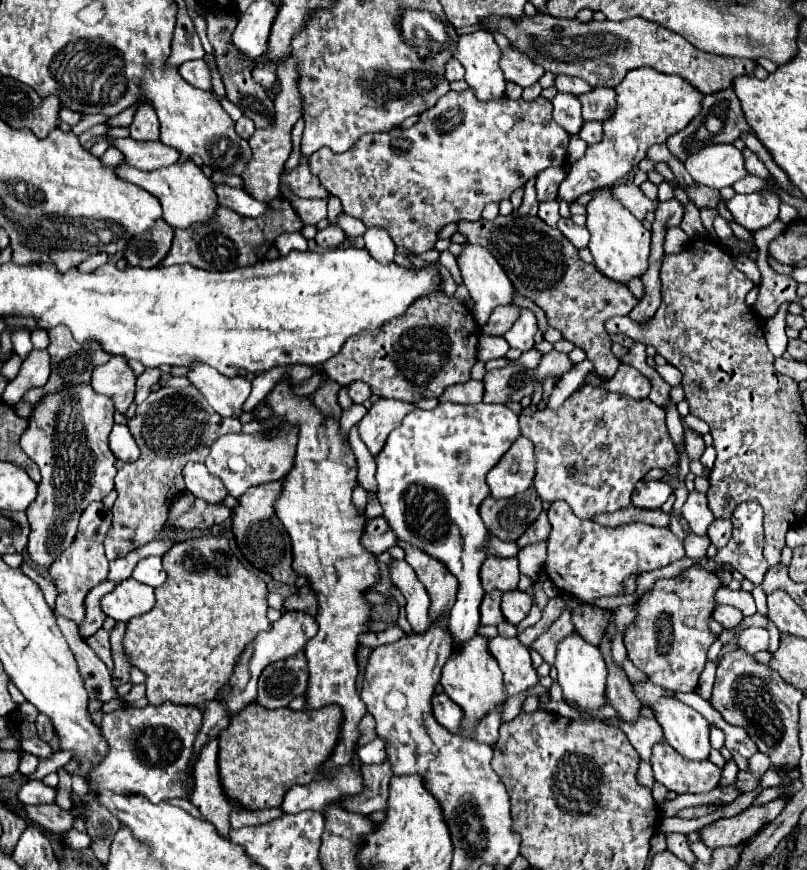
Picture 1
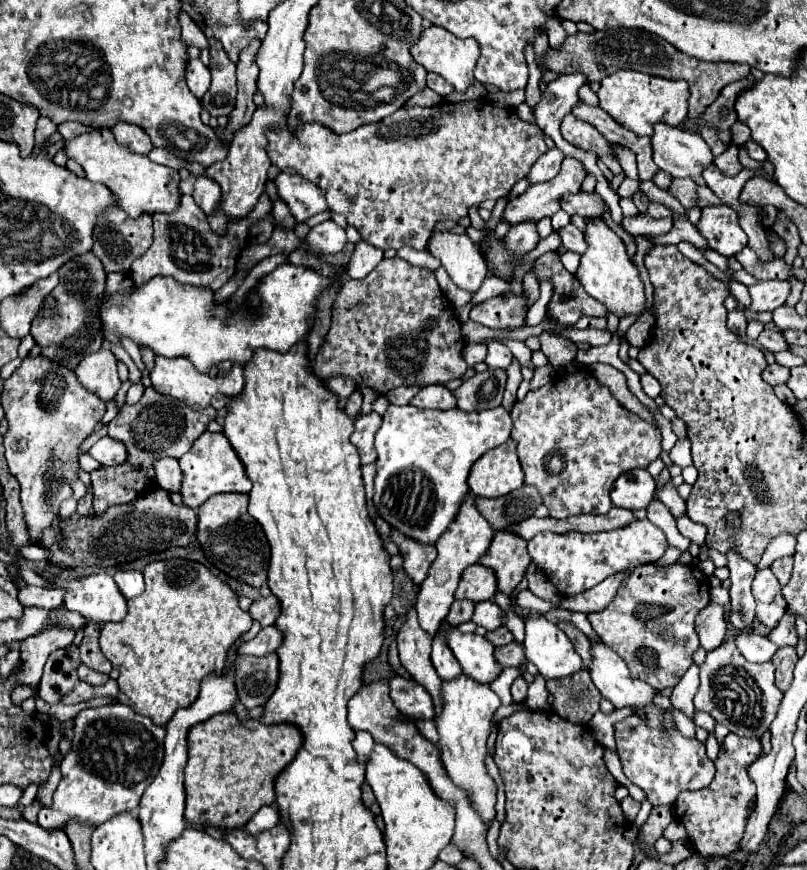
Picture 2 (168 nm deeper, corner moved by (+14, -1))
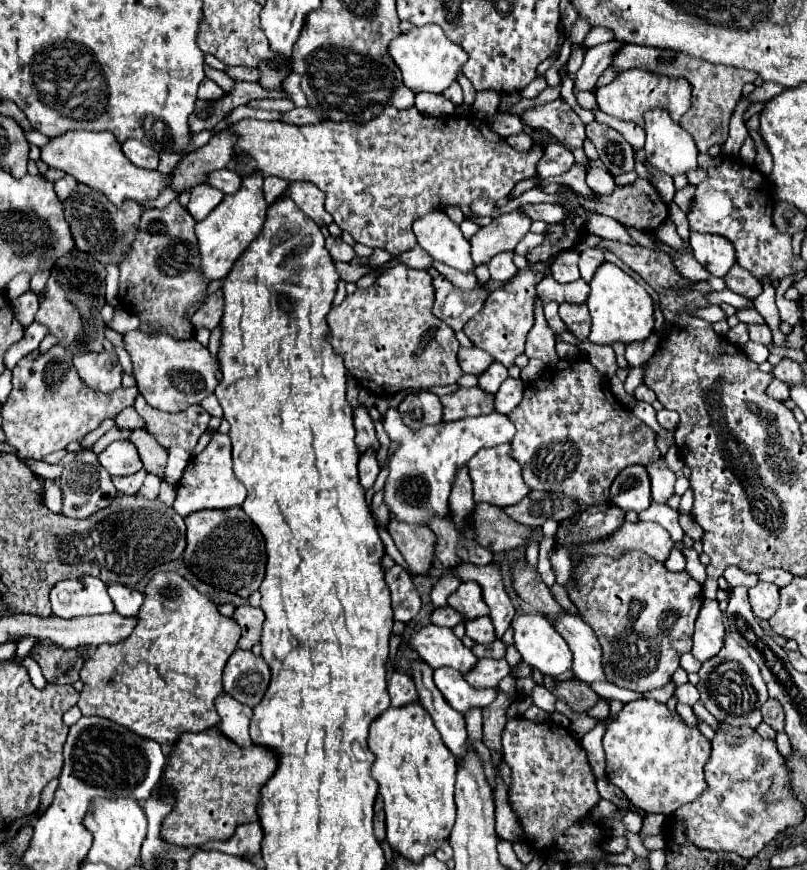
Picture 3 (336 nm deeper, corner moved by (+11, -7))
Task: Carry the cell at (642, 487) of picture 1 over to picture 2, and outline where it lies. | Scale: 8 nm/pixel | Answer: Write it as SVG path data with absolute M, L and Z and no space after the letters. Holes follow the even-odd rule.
M636 468L632 472L622 474L614 488L612 488L612 504L618 508L626 508L626 510L640 510L640 508L648 508L648 504L652 502L656 492L656 482L654 478L642 470Z

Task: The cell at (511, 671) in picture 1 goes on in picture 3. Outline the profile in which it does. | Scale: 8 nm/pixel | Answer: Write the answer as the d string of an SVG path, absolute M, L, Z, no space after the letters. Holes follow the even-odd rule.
M427 624L413 632L407 640L407 646L415 650L419 658L431 668L447 666L459 672L467 672L477 662L473 652L461 644L451 628L441 628L435 624Z

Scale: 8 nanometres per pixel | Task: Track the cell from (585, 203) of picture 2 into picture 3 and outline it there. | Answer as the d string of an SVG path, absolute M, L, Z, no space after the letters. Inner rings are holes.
M525 204L521 206L521 210L525 210L525 214L529 214L531 220L543 220L549 224L559 222L565 216L565 208L559 204Z

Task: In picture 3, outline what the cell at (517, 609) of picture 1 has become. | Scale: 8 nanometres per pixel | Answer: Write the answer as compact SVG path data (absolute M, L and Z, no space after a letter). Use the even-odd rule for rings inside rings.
M487 616L467 620L465 622L465 634L477 644L489 644L489 642L495 640L495 630L493 630L491 620Z

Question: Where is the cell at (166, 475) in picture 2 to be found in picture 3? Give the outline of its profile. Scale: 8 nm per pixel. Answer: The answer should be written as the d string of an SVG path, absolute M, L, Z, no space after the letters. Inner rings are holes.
M145 428L133 430L133 434L129 436L129 442L133 442L135 448L139 450L139 456L143 460L145 470L153 472L161 478L165 462L167 462L167 450L151 434L147 434Z

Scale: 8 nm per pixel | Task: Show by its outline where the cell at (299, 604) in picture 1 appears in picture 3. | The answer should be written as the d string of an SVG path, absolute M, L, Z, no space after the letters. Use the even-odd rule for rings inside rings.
M245 604L245 606L237 606L231 618L241 626L241 638L239 638L239 644L237 644L237 646L239 646L241 650L251 650L251 646L253 646L255 642L259 642L261 624L263 624L263 620L265 620L263 610Z

